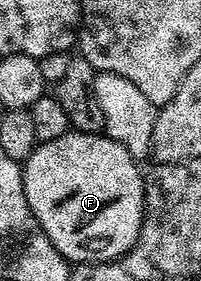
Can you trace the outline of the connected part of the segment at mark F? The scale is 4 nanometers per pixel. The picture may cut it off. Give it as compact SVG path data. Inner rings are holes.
M72 129L66 131L61 137L57 137L57 141L39 143L29 153L27 159L23 160L21 166L23 169L25 201L29 201L29 209L35 220L41 225L45 237L49 237L49 241L57 249L57 253L61 253L64 259L75 265L81 263L112 263L114 259L119 259L131 252L137 237L141 233L141 225L143 224L143 180L145 175L142 170L139 172L140 164L131 156L129 149L125 149L125 145L113 141L106 133L90 135L84 131Z

